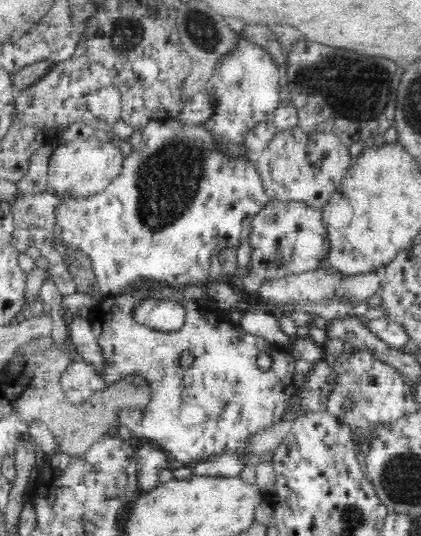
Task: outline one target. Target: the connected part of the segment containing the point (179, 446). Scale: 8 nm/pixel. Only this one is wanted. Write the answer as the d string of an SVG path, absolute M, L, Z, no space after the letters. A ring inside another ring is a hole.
M171 287L171 288L166 288L166 292L164 292L164 288L160 288L160 290L153 290L150 292L150 290L146 289L146 288L138 288L138 289L134 289L134 290L130 290L128 292L124 292L120 295L113 295L113 296L108 296L104 298L104 302L99 304L98 306L94 307L91 311L90 314L88 316L88 319L90 321L90 324L92 324L92 330L94 333L94 336L96 337L96 340L98 342L98 345L100 345L100 353L102 353L102 357L104 357L104 368L102 368L102 370L97 370L97 368L93 365L90 364L89 362L86 362L84 359L78 357L78 356L74 356L72 359L72 363L70 365L67 366L67 369L61 374L61 384L62 384L62 390L65 393L65 398L66 400L68 400L68 402L72 402L72 404L83 404L83 402L86 400L90 400L92 394L94 393L100 393L100 391L104 390L105 388L108 388L109 386L114 385L116 382L118 382L118 380L122 380L123 378L126 378L126 376L140 376L140 378L144 378L144 380L146 380L146 382L148 382L148 386L150 387L150 392L151 394L154 394L154 396L151 396L150 398L150 402L148 404L147 407L142 408L142 409L138 409L138 408L130 408L130 412L129 415L123 415L122 419L121 419L121 428L123 429L125 434L134 434L134 438L148 438L148 440L152 440L152 442L154 442L154 444L158 444L158 446L160 446L160 448L162 448L162 450L166 450L166 453L168 454L168 456L172 456L172 458L174 458L174 460L177 460L177 462L181 465L185 465L185 466L189 466L190 464L193 464L194 462L199 462L202 460L207 460L209 457L214 456L214 455L221 455L221 454L232 454L232 453L244 453L246 452L246 450L248 450L249 446L250 446L250 442L251 442L251 437L254 437L256 433L260 432L261 430L266 430L269 426L272 426L273 424L276 424L277 422L280 422L280 419L283 418L283 415L286 414L286 411L288 411L292 398L294 397L294 394L296 394L297 392L297 387L293 384L293 380L292 377L295 374L295 361L296 358L292 355L292 353L288 352L285 349L280 349L274 346L274 344L272 344L271 342L268 342L265 338L262 338L260 336L256 336L253 334L250 334L249 332L246 332L242 327L235 327L232 326L229 322L227 321L222 321L219 318L217 318L216 316L214 316L214 312L212 310L208 310L206 309L202 303L200 301L195 301L195 300L191 300L191 299L186 299L186 297L184 297L183 295L183 289L179 289L179 288L175 288L175 287ZM166 292L168 292L168 296L170 296L170 298L172 298L172 300L179 302L183 307L184 307L184 312L185 312L185 320L184 320L184 324L182 325L182 328L180 328L180 330L174 331L174 332L158 332L158 330L150 328L149 326L146 325L142 325L138 322L135 322L135 318L133 317L133 310L135 309L135 306L138 306L144 299L150 299L150 298L158 298L161 297L161 295L159 294L166 294ZM182 352L192 352L192 356L195 356L195 358L202 358L202 360L204 360L204 357L211 357L214 362L206 362L206 364L212 364L212 366L210 366L210 368L212 368L212 370L214 370L214 368L216 368L216 370L214 370L214 372L206 372L206 376L204 376L204 384L210 384L210 386L204 386L204 388L214 388L214 390L212 390L212 392L210 392L210 396L196 396L196 410L182 410L182 406L184 406L184 402L186 402L186 400L190 400L190 398L192 398L192 396L182 396L182 392L184 392L184 388L186 388L186 386L182 386L182 376L186 376L186 378L190 378L190 368L188 368L187 370L183 370L180 366L180 358L182 358ZM260 352L268 352L268 356L270 356L270 358L272 358L272 367L270 368L270 370L268 371L262 371L260 370L260 368L258 368L258 364L256 363L256 356L258 356L258 354L260 354Z

